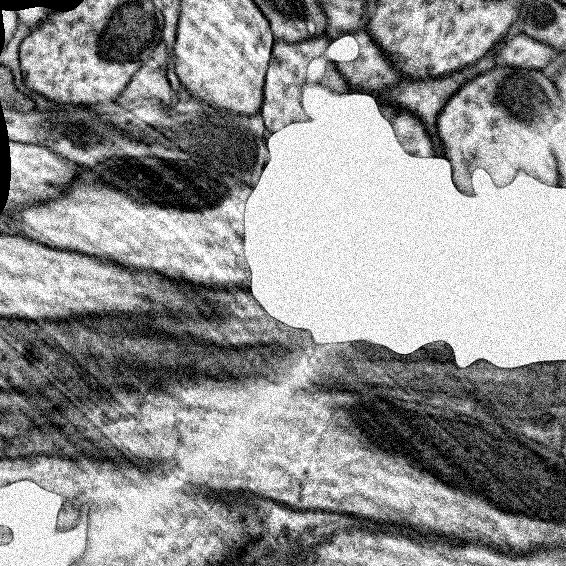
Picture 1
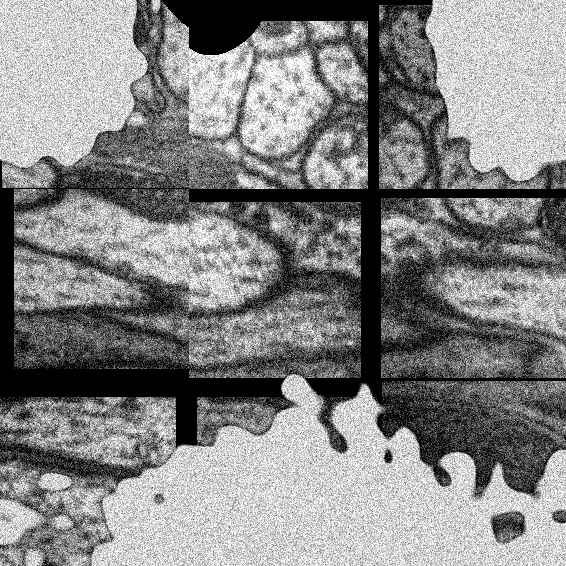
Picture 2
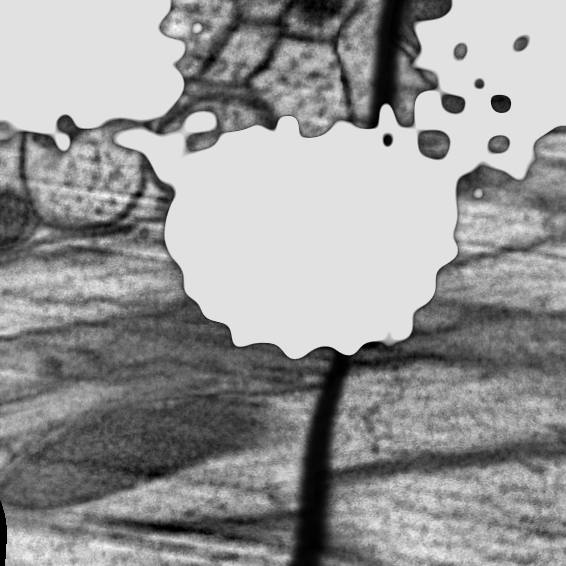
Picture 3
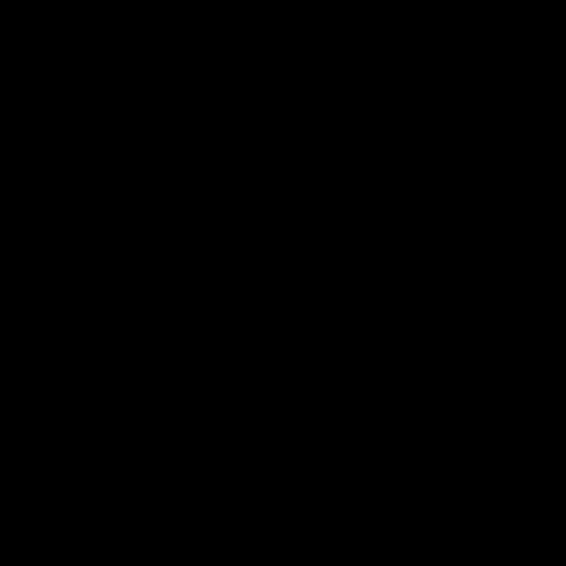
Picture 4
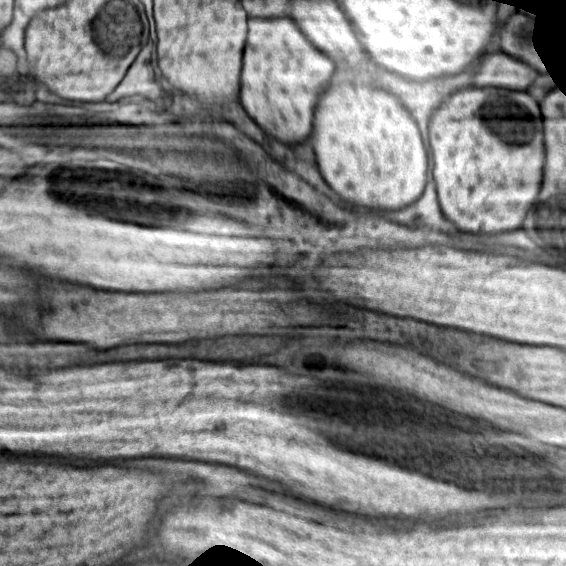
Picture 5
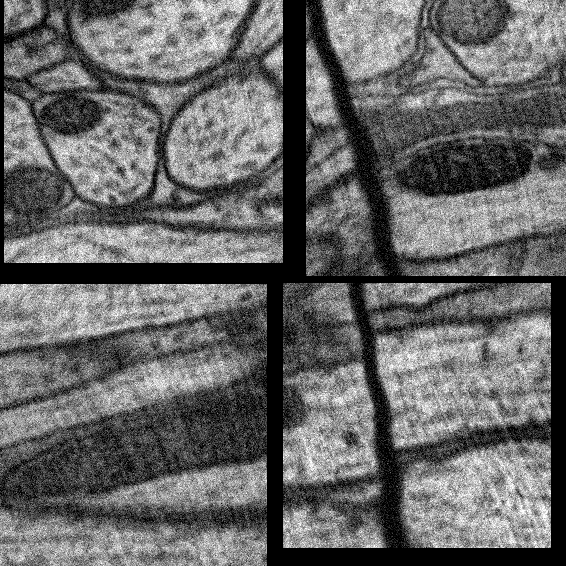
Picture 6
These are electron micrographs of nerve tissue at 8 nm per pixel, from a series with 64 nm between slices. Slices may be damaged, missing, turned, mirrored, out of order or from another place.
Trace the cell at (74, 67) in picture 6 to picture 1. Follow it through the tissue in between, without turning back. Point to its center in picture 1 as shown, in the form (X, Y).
(522, 53)

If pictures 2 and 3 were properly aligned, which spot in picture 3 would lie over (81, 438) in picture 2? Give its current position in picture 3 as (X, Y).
(447, 424)

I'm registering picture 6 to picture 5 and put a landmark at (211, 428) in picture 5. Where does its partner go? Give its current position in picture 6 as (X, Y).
(363, 440)

